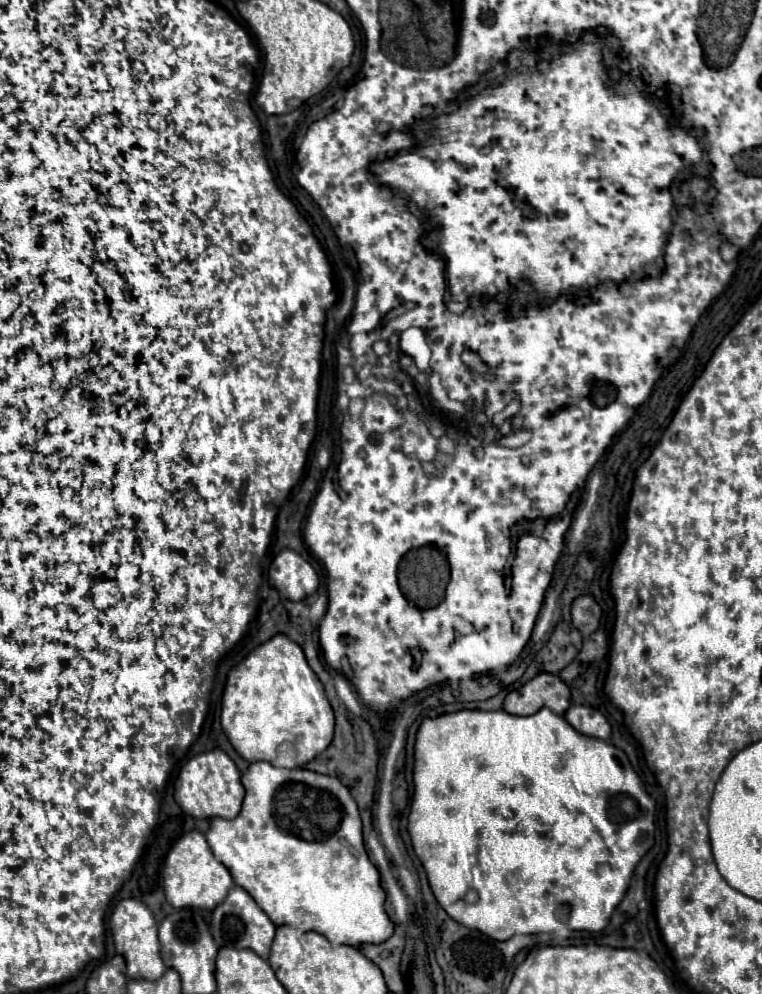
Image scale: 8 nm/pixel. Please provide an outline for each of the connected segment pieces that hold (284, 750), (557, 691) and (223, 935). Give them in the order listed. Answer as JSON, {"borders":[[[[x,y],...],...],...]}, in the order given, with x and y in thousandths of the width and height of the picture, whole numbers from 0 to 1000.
{"borders":[[[[361,639],[308,669],[293,695],[290,729],[308,756],[327,768],[353,766],[364,772],[398,772],[437,743],[440,721],[424,687],[403,669],[395,651]]],[[[707,677],[684,693],[671,695],[663,701],[660,713],[671,719],[699,719],[710,711],[720,711],[726,717],[739,719],[747,707],[747,691],[723,677]]],[[[308,890],[301,896],[298,904],[280,914],[280,919],[277,919],[277,939],[280,939],[280,945],[282,945],[282,949],[287,953],[329,955],[340,963],[350,965],[356,949],[358,949],[358,943],[361,943],[361,931],[345,919],[345,914],[329,904],[329,900],[324,900],[324,896],[319,896],[316,892]]]]}

